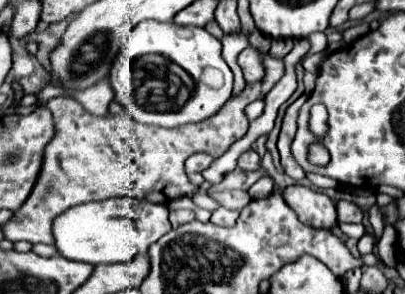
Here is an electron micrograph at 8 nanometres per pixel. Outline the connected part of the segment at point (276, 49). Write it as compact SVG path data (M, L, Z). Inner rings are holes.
M273 39L269 55L273 55L275 59L283 59L291 49L293 49L293 41L291 39Z

